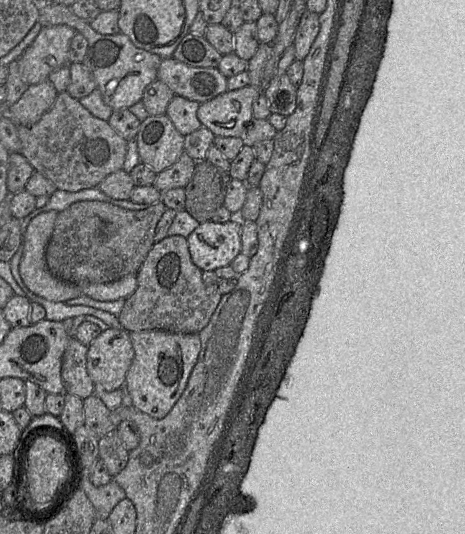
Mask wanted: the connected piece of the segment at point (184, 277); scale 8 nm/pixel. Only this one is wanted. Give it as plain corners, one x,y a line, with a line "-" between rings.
171,236
155,243
136,273
137,289
125,299
125,304
117,315
122,329
128,332
164,330
199,333
210,321
222,296
218,291
218,285
209,285
202,280
202,272
192,261
187,238

